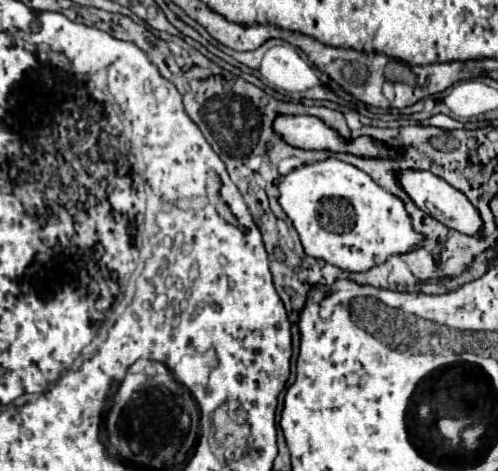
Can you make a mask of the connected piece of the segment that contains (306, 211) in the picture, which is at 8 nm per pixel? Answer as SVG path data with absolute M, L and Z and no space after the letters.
M336 157L302 165L284 175L280 179L280 205L284 213L292 219L306 255L324 259L326 263L332 263L344 271L368 271L384 263L390 255L406 253L422 243L422 235L412 229L404 203L392 193L384 191L380 185L376 185L370 175Z

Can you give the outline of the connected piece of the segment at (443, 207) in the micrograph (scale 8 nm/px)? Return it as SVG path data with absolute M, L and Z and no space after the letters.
M402 169L402 171L398 171L398 185L402 185L402 189L414 201L414 205L418 205L424 213L428 213L436 221L444 223L446 227L452 227L452 229L466 233L466 235L474 235L482 229L482 219L480 219L478 211L472 207L472 203L458 189L454 189L452 185L448 185L440 177L434 177L432 173L426 173L426 171Z

